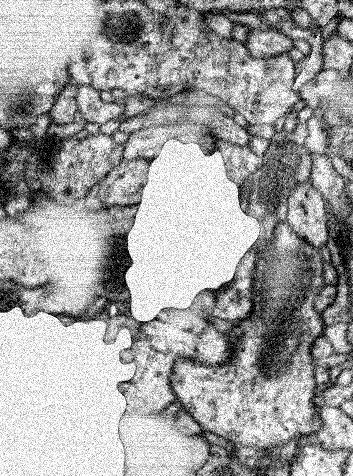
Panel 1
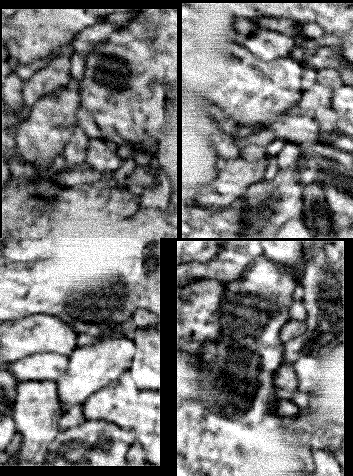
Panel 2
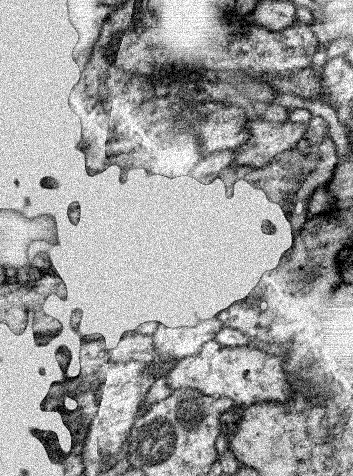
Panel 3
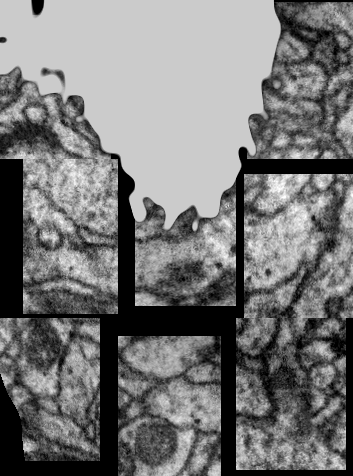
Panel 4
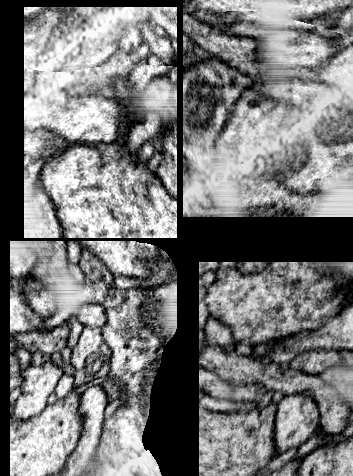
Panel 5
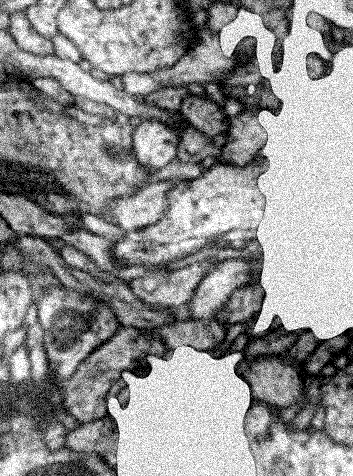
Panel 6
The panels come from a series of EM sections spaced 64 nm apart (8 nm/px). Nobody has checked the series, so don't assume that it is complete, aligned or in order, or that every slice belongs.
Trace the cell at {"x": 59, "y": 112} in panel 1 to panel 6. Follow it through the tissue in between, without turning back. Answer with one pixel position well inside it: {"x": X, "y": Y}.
{"x": 27, "y": 39}

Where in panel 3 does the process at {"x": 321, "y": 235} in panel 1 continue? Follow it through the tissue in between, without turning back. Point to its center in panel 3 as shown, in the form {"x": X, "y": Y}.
{"x": 322, "y": 201}

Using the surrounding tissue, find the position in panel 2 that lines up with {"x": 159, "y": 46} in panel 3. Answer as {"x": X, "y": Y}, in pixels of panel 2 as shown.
{"x": 144, "y": 116}

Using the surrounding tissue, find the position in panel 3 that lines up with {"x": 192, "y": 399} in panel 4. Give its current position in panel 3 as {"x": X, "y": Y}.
{"x": 225, "y": 366}

